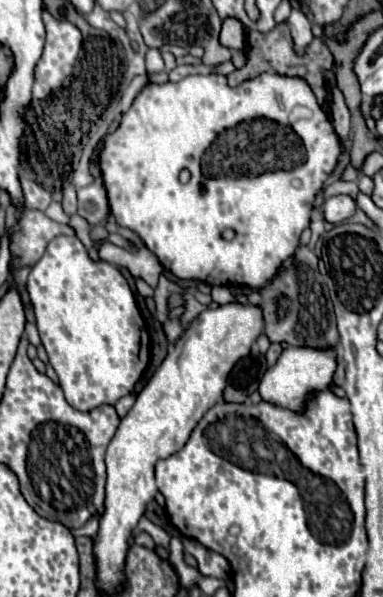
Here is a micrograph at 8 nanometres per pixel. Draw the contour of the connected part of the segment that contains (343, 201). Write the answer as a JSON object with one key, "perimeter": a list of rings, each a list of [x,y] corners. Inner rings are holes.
{"perimeter":[[[336,195],[324,201],[324,219],[328,223],[342,223],[356,213],[356,199],[350,195]]]}

